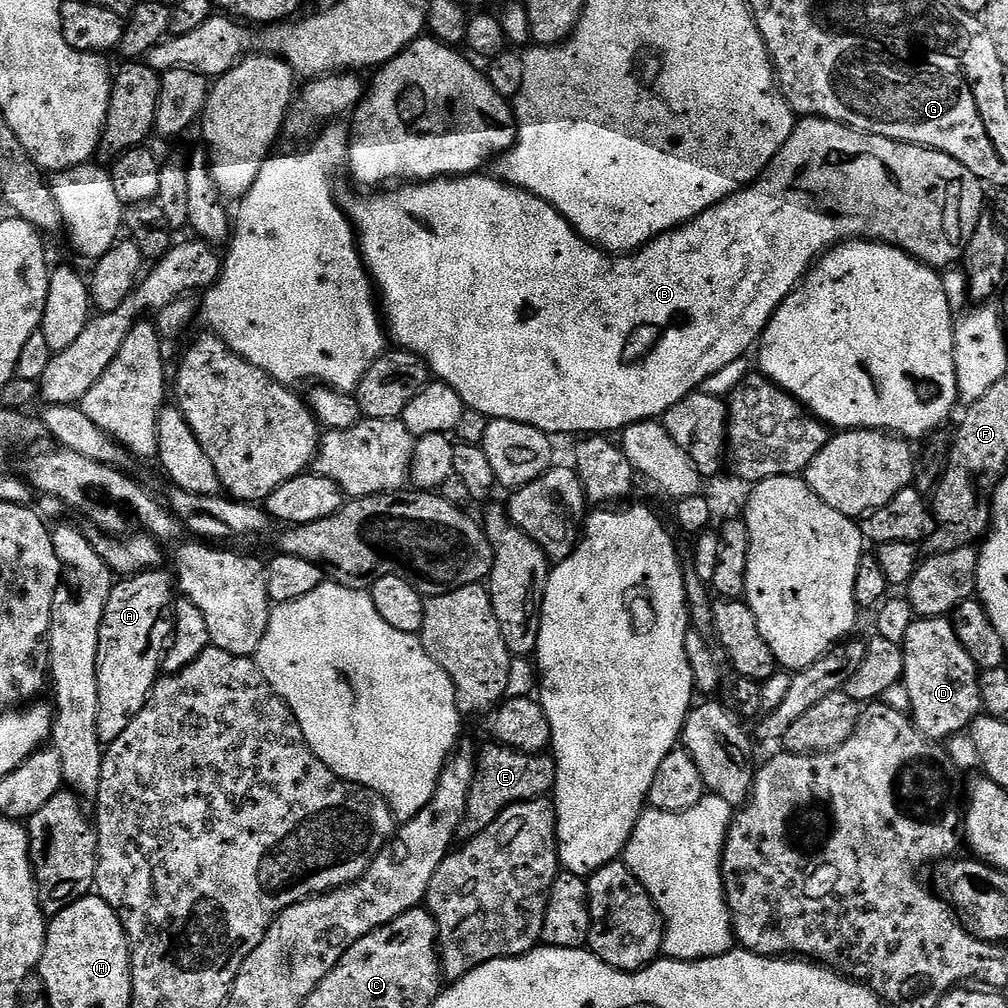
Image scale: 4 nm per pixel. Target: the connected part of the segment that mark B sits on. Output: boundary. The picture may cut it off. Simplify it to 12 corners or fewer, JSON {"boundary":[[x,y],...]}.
{"boundary":[[804,118],[631,254],[491,175],[342,207],[484,418],[616,434],[829,248],[964,255],[981,181]]}

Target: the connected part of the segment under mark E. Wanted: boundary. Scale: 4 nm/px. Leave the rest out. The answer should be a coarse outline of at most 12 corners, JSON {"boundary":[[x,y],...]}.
{"boundary":[[481,747],[461,841],[556,787],[551,755]]}

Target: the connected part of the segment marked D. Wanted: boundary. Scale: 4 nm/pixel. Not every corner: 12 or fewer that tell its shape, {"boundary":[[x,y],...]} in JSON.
{"boundary":[[913,619],[910,719],[947,741],[981,715],[980,674],[951,619]]}

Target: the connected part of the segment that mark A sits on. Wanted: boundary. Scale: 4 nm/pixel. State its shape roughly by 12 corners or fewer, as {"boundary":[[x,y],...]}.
{"boundary":[[171,571],[117,579],[98,634],[98,734],[116,741],[162,672]]}

